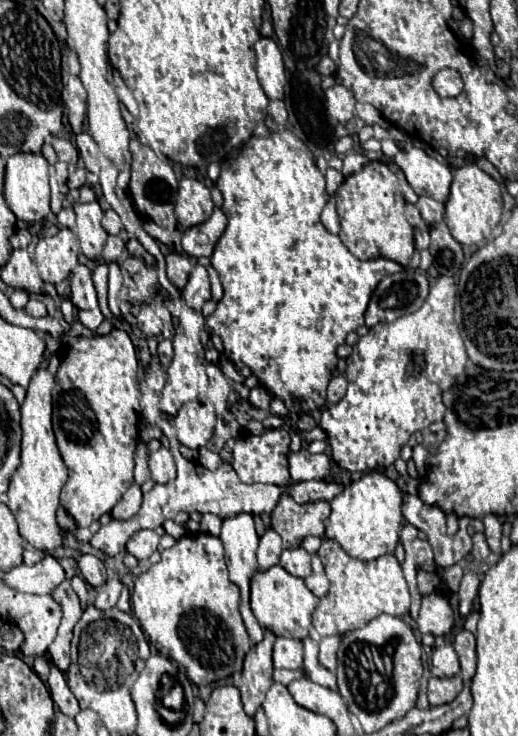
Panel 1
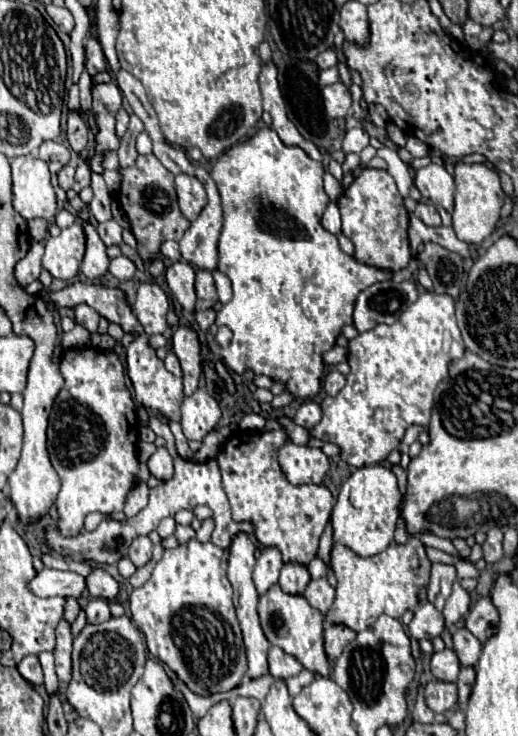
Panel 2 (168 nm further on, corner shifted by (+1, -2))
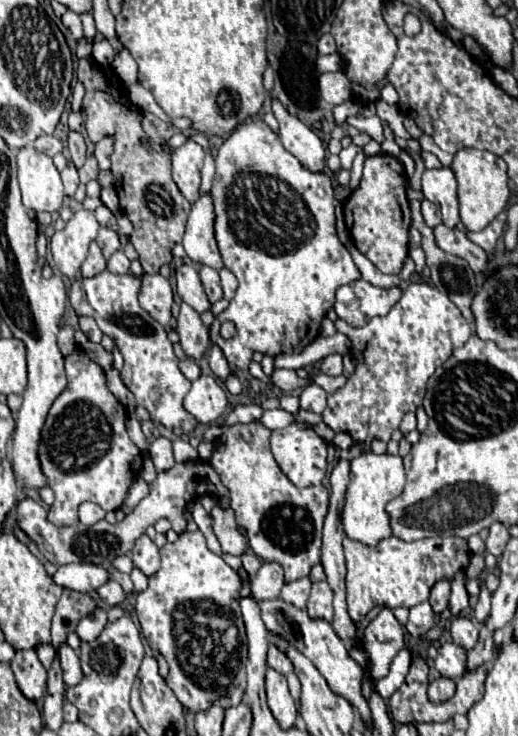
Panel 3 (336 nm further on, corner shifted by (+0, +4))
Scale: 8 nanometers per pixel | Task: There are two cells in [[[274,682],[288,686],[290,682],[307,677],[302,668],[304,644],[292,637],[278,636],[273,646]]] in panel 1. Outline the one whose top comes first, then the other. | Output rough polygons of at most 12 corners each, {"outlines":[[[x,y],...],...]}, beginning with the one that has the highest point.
{"outlines":[[[278,636],[274,669],[296,670],[304,662],[304,644]],[[274,669],[274,682],[288,686],[307,677],[305,670]]]}

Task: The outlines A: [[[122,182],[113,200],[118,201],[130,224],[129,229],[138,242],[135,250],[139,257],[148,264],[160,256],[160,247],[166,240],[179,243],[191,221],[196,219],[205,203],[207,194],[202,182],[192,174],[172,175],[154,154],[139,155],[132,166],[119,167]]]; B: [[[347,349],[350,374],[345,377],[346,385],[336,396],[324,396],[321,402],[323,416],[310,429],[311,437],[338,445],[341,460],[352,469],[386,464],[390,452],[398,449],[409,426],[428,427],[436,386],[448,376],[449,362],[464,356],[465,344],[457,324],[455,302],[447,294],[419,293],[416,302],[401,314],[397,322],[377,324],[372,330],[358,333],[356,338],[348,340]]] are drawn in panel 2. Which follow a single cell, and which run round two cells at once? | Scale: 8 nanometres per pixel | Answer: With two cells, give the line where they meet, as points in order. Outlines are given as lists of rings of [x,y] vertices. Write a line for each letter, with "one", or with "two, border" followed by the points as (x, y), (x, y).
A: two, border (175, 175), (174, 189), (177, 204), (179, 209), (191, 220)
B: one

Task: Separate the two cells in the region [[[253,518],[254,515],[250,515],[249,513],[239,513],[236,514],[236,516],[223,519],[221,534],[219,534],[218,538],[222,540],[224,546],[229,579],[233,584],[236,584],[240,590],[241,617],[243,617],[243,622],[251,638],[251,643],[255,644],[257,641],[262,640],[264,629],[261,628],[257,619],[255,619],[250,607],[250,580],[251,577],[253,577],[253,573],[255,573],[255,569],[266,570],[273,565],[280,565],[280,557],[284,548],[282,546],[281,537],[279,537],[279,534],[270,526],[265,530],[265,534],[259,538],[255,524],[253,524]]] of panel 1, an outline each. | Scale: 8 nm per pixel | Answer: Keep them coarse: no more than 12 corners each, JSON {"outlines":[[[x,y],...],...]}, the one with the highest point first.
{"outlines":[[[254,515],[223,519],[229,579],[240,590],[241,617],[255,644],[264,629],[250,607],[250,580],[258,569]],[[268,526],[259,538],[258,569],[280,565],[281,537]]]}

